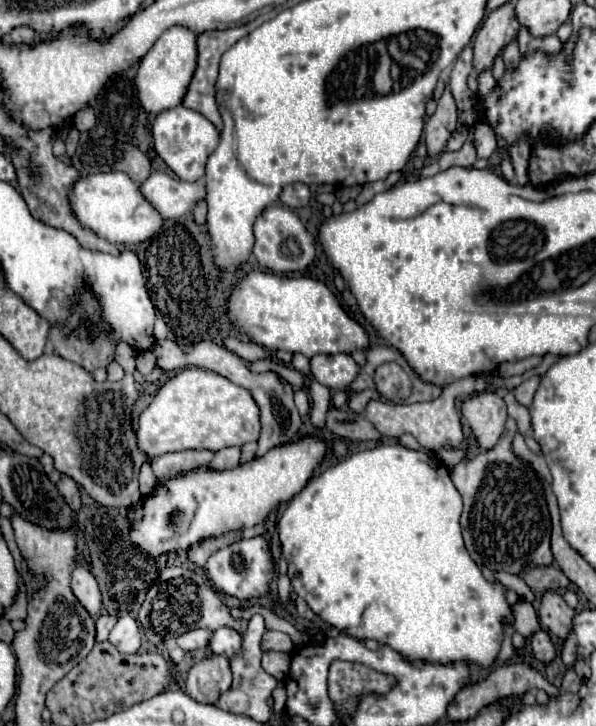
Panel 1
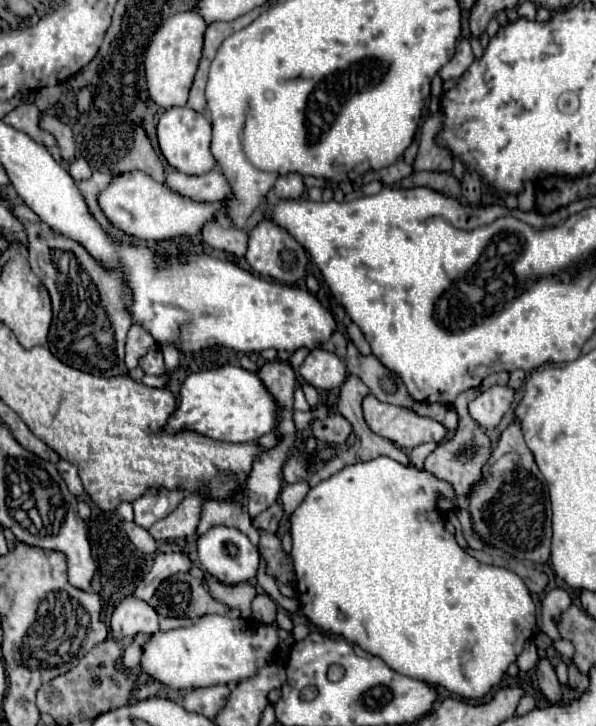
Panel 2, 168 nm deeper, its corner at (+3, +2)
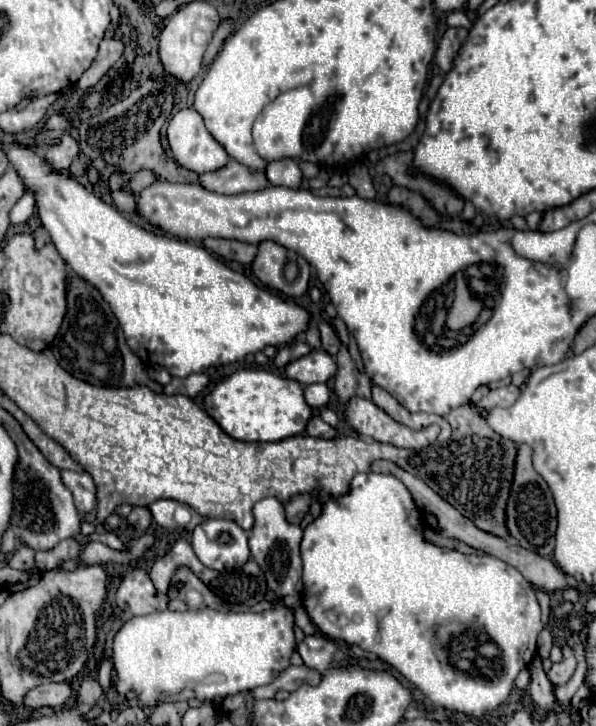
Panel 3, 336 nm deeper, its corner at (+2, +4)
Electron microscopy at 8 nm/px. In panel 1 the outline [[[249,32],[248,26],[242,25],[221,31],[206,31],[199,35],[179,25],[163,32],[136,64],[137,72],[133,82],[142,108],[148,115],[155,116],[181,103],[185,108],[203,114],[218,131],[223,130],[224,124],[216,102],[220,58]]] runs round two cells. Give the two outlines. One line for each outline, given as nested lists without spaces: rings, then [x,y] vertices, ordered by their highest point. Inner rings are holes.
[[[176,25],[163,32],[137,65],[134,84],[138,101],[155,116],[182,103],[197,65],[197,34]]]
[[[236,26],[235,28],[228,28],[221,31],[206,31],[197,35],[197,65],[196,70],[192,76],[192,80],[187,88],[186,95],[182,101],[185,108],[191,108],[203,114],[208,118],[218,131],[223,130],[222,118],[220,117],[220,110],[218,110],[218,102],[216,102],[216,81],[218,80],[220,58],[234,46],[241,38],[247,36],[250,30],[248,26]]]

